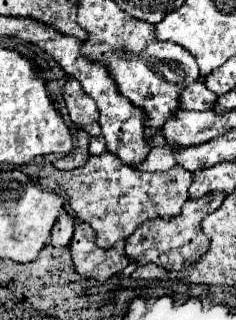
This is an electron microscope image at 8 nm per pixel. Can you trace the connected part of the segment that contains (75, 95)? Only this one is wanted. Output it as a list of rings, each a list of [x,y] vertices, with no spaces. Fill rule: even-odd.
[[[68,77],[66,85],[62,87],[62,95],[68,107],[68,115],[72,123],[78,129],[84,129],[88,135],[100,135],[100,123],[98,123],[98,107],[92,97],[88,97],[80,85],[80,81]]]

